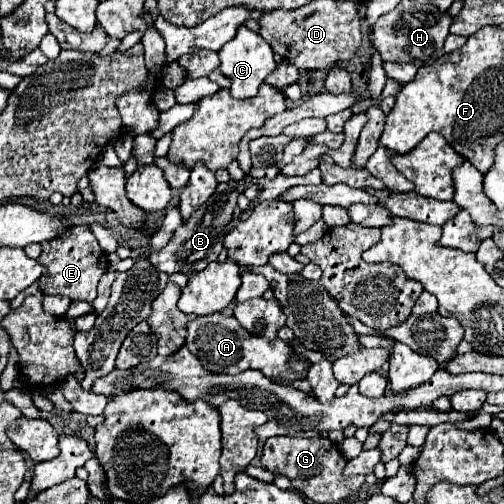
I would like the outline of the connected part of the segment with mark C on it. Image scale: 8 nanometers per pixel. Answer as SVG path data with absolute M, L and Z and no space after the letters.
M246 26L238 28L238 34L226 46L222 46L218 56L220 56L220 66L212 70L208 78L216 82L220 88L228 88L234 98L252 98L254 94L258 94L260 84L276 66L270 44L264 42L260 34L248 30Z

